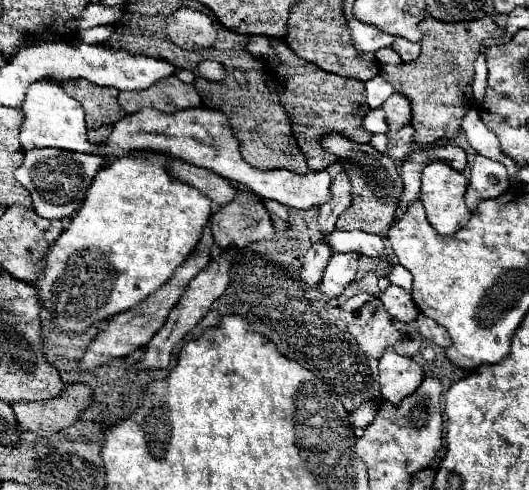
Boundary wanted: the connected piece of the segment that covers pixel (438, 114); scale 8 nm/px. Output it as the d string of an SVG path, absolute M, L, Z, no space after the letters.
M426 17L420 23L420 31L424 31L420 57L412 63L380 65L380 75L412 103L412 125L416 129L414 141L430 145L438 139L452 139L462 131L462 117L474 103L472 79L480 43L488 37L502 37L504 29L490 17L464 23L440 23L438 19Z

